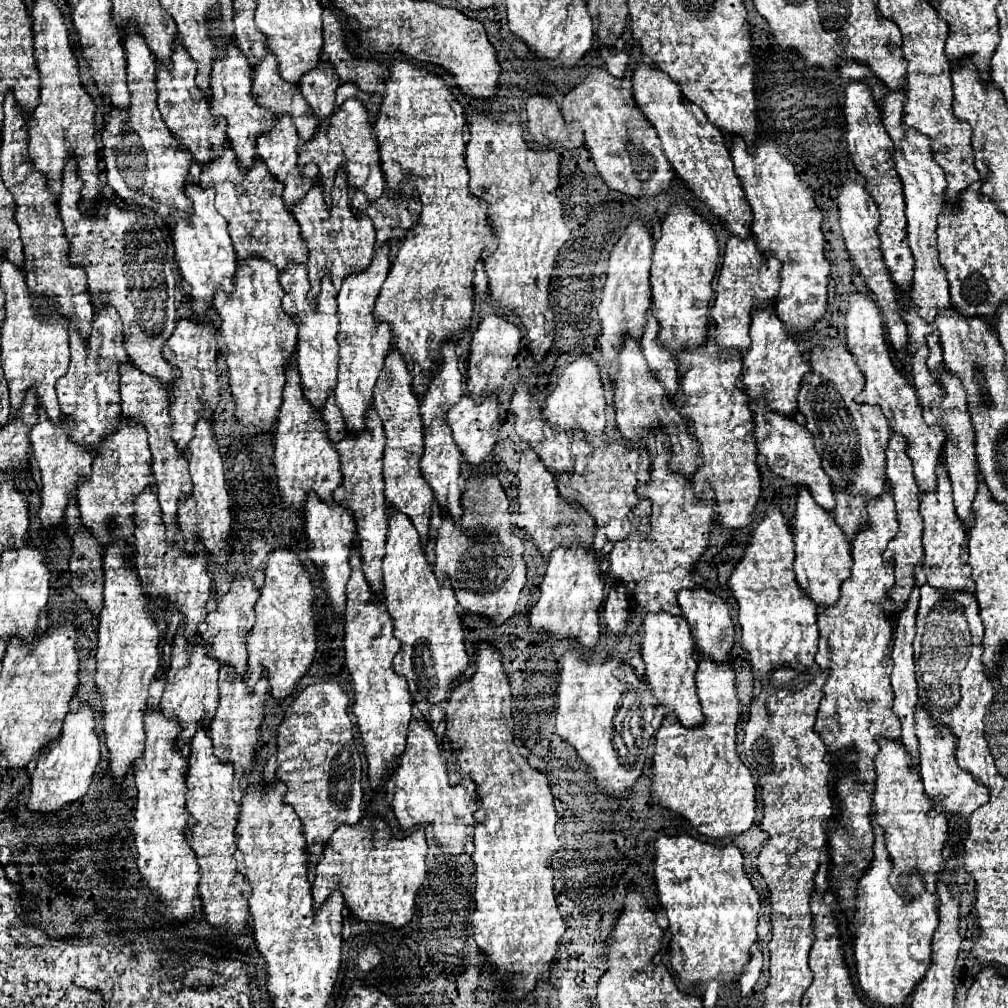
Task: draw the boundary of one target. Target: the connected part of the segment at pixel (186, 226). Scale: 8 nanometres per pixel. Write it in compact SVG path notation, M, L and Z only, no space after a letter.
M185 183L185 193L193 201L193 213L173 211L173 245L181 275L191 285L189 293L195 303L193 311L205 313L217 287L223 287L223 291L229 291L229 287L233 287L231 277L237 267L237 253L227 231L227 221L215 209L215 193L211 189L199 187L197 183Z

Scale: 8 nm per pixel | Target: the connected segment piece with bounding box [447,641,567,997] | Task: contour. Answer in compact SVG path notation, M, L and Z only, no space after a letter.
M479 641L479 649L477 649L477 663L475 663L475 673L469 681L465 683L459 683L453 693L451 693L451 699L447 701L447 737L451 741L451 747L455 751L455 761L453 761L453 769L455 769L455 775L469 775L473 781L475 781L475 803L477 803L477 811L475 811L475 835L473 835L473 843L475 843L475 851L473 851L473 861L475 861L475 879L477 879L477 885L475 885L475 911L473 911L473 931L475 931L475 943L477 947L489 957L489 963L503 971L507 975L507 985L509 989L515 993L515 997L525 997L527 991L531 991L537 983L537 979L547 979L547 969L549 969L549 963L553 961L555 957L555 951L557 951L557 945L559 945L559 939L561 935L565 933L567 925L557 909L557 903L555 903L555 891L553 891L553 859L557 855L557 851L561 849L561 841L555 833L555 825L559 821L557 817L557 811L553 807L553 793L551 793L551 787L549 787L549 781L547 777L529 765L527 757L519 753L519 747L515 743L515 735L513 735L513 713L511 713L511 681L505 673L505 667L503 667L503 657L501 653L487 641Z

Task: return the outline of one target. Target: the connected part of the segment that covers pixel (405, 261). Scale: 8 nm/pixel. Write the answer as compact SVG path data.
M395 59L391 63L391 69L389 69L389 77L385 79L385 93L383 93L383 101L379 105L379 113L377 113L377 119L373 121L373 135L379 143L379 157L381 157L381 169L385 173L385 179L387 179L387 187L391 191L399 191L399 183L401 179L405 179L405 175L411 177L411 185L413 189L417 191L419 199L421 199L421 215L419 215L419 221L407 231L407 237L401 241L401 247L399 247L399 253L389 269L389 275L379 291L379 297L377 297L377 303L375 303L375 317L379 321L387 321L391 325L391 331L393 331L393 341L395 341L395 347L403 353L403 359L407 363L407 369L413 377L413 385L415 385L415 391L417 395L423 395L425 393L425 383L429 383L429 379L433 377L433 371L435 371L435 365L437 365L437 359L441 357L439 349L441 349L441 343L445 339L449 339L449 335L459 335L461 329L467 329L469 323L471 323L471 317L473 317L473 271L475 271L475 263L481 255L491 255L497 248L497 238L495 231L493 231L493 225L489 225L489 215L487 215L487 207L489 203L485 203L485 199L479 199L475 197L471 191L469 191L469 169L465 165L465 125L467 125L467 119L465 119L465 111L463 111L463 105L455 99L453 95L453 89L445 85L445 81L435 75L433 71L425 69L425 67L417 67L413 65L411 61L407 59Z

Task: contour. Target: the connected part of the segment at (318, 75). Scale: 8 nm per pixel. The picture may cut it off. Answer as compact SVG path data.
M321 57L309 73L301 75L301 93L319 119L327 119L329 111L333 111L335 89L339 87L339 83L341 81L333 63L329 63L329 59L325 57Z

